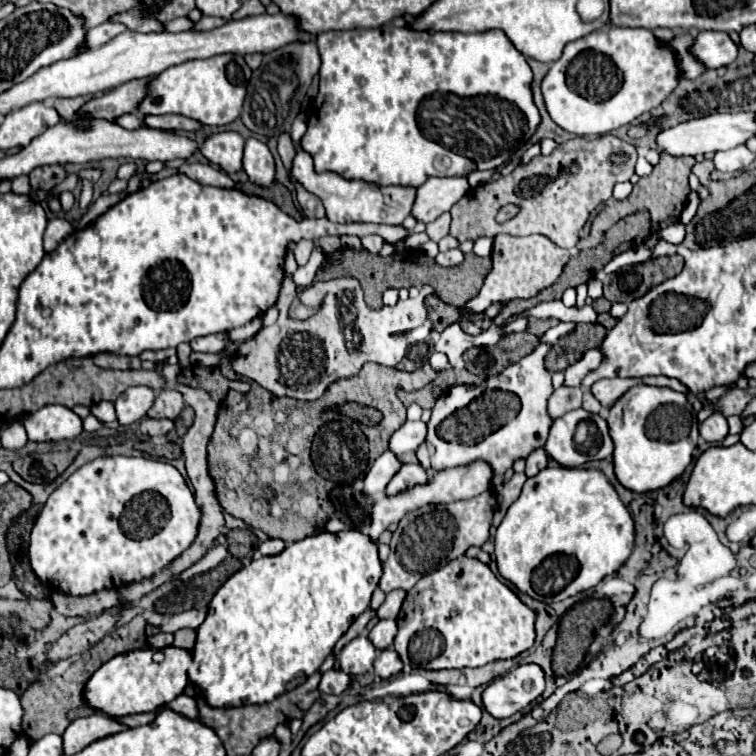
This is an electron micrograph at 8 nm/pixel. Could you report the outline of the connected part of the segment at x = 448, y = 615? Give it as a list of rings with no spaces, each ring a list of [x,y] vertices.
[[[460,556],[452,562],[448,562],[444,568],[420,578],[414,588],[408,590],[402,610],[396,618],[398,622],[398,634],[394,638],[394,650],[400,654],[400,658],[408,664],[408,642],[410,638],[422,630],[422,628],[438,628],[444,636],[444,666],[442,668],[478,668],[486,666],[494,660],[508,660],[524,650],[528,650],[534,644],[534,612],[518,600],[518,596],[502,584],[492,570],[482,564],[476,558]]]

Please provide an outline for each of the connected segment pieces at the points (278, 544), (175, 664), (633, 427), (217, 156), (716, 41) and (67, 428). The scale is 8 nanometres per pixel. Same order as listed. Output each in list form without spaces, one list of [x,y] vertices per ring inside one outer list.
[[[270,538],[270,540],[266,540],[266,542],[262,542],[260,544],[260,552],[264,554],[264,556],[274,556],[274,554],[280,554],[282,550],[286,548],[286,544],[282,542],[282,540],[276,540],[276,538]]]
[[[166,646],[162,652],[164,660],[160,664],[152,660],[154,650],[150,648],[110,658],[110,662],[102,664],[88,680],[86,690],[82,692],[84,702],[94,710],[100,710],[108,718],[122,718],[128,714],[150,712],[162,704],[172,702],[188,686],[188,666],[192,662],[192,654],[188,650],[174,646]]]
[[[656,386],[630,388],[612,408],[608,416],[610,436],[614,440],[614,472],[618,482],[634,492],[652,492],[676,480],[692,462],[698,436],[690,436],[694,408],[682,392]]]
[[[238,132],[214,134],[200,148],[200,152],[212,164],[220,166],[226,174],[242,170],[242,150],[244,150],[244,138]]]
[[[698,32],[694,38],[694,46],[690,46],[690,52],[708,70],[716,70],[736,60],[738,46],[726,32]]]
[[[60,404],[44,406],[42,410],[28,414],[22,424],[32,442],[70,440],[82,432],[82,420],[70,408]]]

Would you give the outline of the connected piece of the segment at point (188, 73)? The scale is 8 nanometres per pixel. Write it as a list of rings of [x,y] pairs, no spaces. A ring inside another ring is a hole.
[[[220,54],[206,60],[190,60],[170,66],[150,82],[148,94],[140,104],[140,114],[180,114],[206,126],[226,126],[234,122],[240,116],[246,88],[228,80],[226,66],[232,60],[232,54]]]

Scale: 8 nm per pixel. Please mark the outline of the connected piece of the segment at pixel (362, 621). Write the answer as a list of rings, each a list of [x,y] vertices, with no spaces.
[[[368,608],[366,612],[362,612],[354,622],[352,622],[352,626],[348,628],[348,632],[336,642],[336,646],[334,646],[334,652],[338,654],[352,638],[356,638],[356,636],[360,636],[364,630],[366,630],[366,624],[368,624],[368,620],[370,618],[376,618],[376,610],[372,610],[372,608]]]

